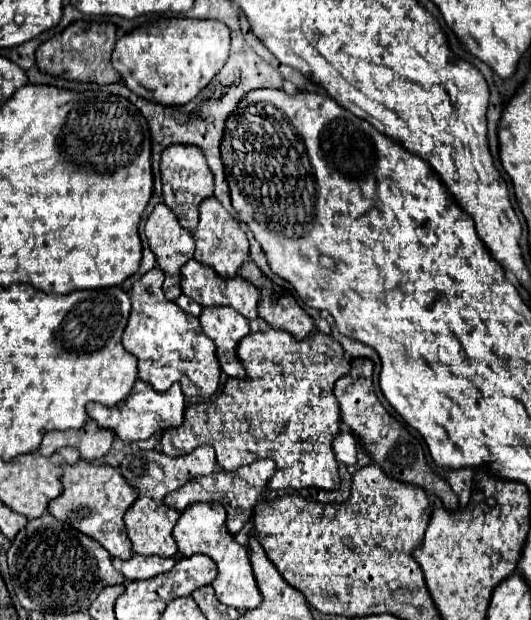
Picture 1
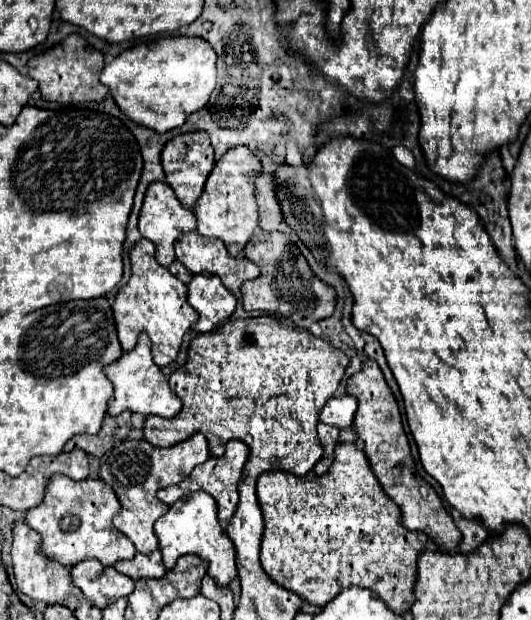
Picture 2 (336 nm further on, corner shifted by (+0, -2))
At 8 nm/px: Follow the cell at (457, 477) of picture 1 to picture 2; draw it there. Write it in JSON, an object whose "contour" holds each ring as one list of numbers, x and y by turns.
{"contour":[[451,509,451,517,457,525,457,529,463,533,463,539,459,543,459,551,467,553,477,549,485,539,487,539,487,529,479,519,465,519,463,515,459,515,455,509]]}

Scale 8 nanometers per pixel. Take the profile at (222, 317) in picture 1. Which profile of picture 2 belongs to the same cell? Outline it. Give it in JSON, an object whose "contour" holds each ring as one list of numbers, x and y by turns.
{"contour":[[211,273,193,277,187,285,187,301,199,313,199,321,191,327,197,335,217,331,231,319,237,307,237,297,223,287,219,277]]}

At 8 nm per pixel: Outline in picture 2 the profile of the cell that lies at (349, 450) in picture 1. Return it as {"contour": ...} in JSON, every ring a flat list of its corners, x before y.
{"contour":[[351,395,345,397,333,397,327,407,321,409,321,423,337,427,337,429,353,429,355,427,355,411,357,401]]}

